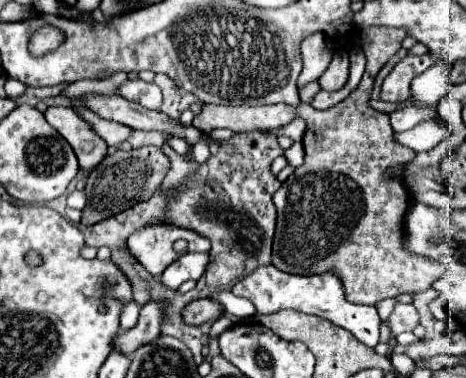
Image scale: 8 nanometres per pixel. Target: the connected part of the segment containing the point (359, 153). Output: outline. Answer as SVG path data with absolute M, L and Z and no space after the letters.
M363 28L361 30L361 48L367 58L365 74L359 86L339 104L321 112L309 104L287 106L287 104L271 104L271 106L203 106L201 114L195 116L193 126L199 130L213 130L213 128L229 128L233 132L241 130L273 130L290 123L294 118L301 117L307 122L307 132L303 136L305 148L305 162L303 166L295 168L295 172L281 184L281 188L273 194L273 202L277 206L277 230L273 240L273 264L291 274L321 274L333 272L343 280L345 294L349 302L355 304L377 304L383 298L399 296L399 294L417 294L421 290L431 288L431 284L443 276L445 268L429 260L425 256L413 254L403 246L405 236L405 214L411 208L413 196L407 190L405 182L389 176L389 170L407 164L415 158L415 152L407 146L401 146L391 130L389 114L377 112L367 106L371 98L371 88L377 72L381 66L401 48L403 38L407 36L405 30L399 28Z

